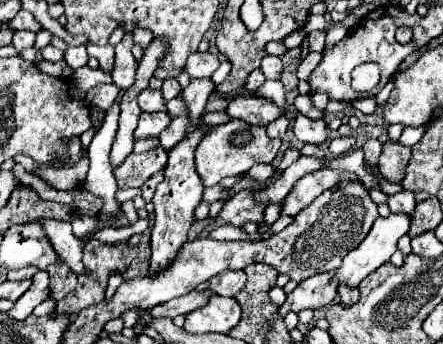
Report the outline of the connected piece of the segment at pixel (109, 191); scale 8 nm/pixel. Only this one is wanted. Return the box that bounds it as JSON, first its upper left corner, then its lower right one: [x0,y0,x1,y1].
[83,102,119,214]

